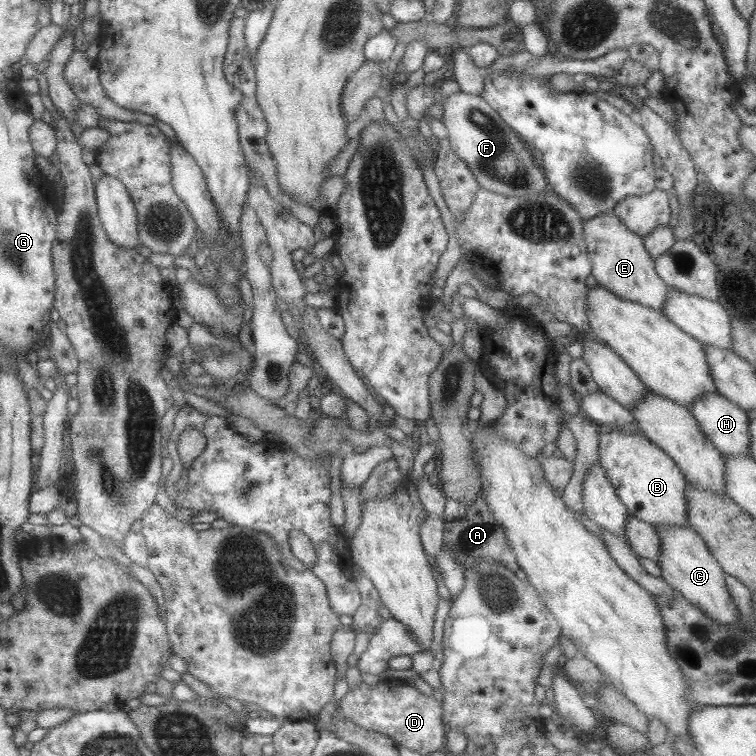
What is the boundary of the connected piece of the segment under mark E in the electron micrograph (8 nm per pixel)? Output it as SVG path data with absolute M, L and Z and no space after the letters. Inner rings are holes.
M613 211L584 220L583 226L591 260L591 275L597 280L597 284L624 300L640 302L652 310L662 312L670 287L655 272L654 259L646 250L643 237L624 226L624 222Z

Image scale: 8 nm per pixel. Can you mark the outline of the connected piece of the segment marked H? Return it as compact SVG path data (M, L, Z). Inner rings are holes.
M708 392L698 396L688 408L724 457L726 454L746 456L750 453L748 414L736 403L720 392Z

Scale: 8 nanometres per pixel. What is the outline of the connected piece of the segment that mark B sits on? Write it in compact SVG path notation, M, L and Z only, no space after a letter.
M600 425L598 435L599 464L605 469L608 481L630 514L654 528L689 524L685 494L689 484L681 469L660 446L643 434L616 430L612 426Z

